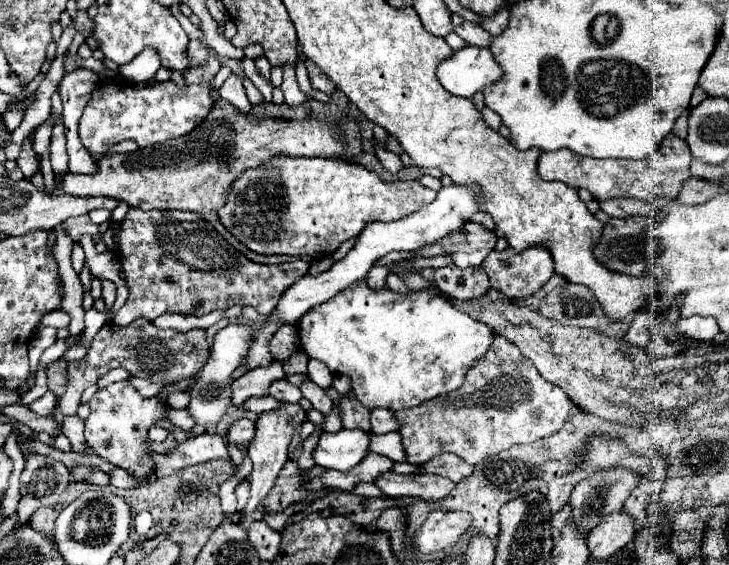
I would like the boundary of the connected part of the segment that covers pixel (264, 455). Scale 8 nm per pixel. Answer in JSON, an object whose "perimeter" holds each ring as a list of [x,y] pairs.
{"perimeter":[[[280,401],[278,409],[262,411],[256,417],[256,437],[254,437],[254,441],[248,447],[248,457],[254,463],[254,469],[252,469],[250,477],[248,477],[248,481],[250,481],[250,499],[248,499],[248,503],[246,503],[244,511],[242,511],[242,517],[254,513],[258,503],[272,489],[280,469],[284,467],[284,463],[288,459],[288,447],[290,447],[290,441],[292,441],[292,433],[294,433],[296,427],[302,425],[304,419],[306,419],[306,411],[298,403],[288,403],[288,401]]]}

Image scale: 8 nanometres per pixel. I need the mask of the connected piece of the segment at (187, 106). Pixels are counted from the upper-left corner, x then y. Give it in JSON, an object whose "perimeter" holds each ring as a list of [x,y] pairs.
{"perimeter":[[[220,67],[210,85],[202,83],[186,87],[180,87],[174,81],[162,81],[144,87],[134,87],[130,83],[116,81],[100,83],[94,89],[88,105],[84,107],[78,127],[80,141],[84,143],[84,149],[90,153],[106,153],[126,139],[132,139],[140,147],[146,147],[152,143],[164,143],[168,139],[186,135],[204,119],[204,115],[208,115],[214,103],[214,99],[210,97],[210,89],[220,89],[226,77],[230,77],[230,73],[230,67]]]}

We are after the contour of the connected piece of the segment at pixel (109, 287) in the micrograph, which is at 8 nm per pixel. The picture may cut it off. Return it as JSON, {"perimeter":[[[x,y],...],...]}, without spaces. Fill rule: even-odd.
{"perimeter":[[[100,279],[100,283],[102,283],[102,297],[106,301],[106,307],[110,309],[114,299],[116,299],[116,287],[114,287],[112,281],[104,281],[104,279]]]}

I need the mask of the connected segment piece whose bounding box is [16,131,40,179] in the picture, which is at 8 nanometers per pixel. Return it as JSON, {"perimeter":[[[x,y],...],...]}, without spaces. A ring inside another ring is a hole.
{"perimeter":[[[34,131],[24,139],[22,151],[20,151],[20,157],[16,163],[18,163],[20,171],[24,173],[24,179],[30,179],[40,169],[40,159],[38,159],[38,153],[34,151]]]}

